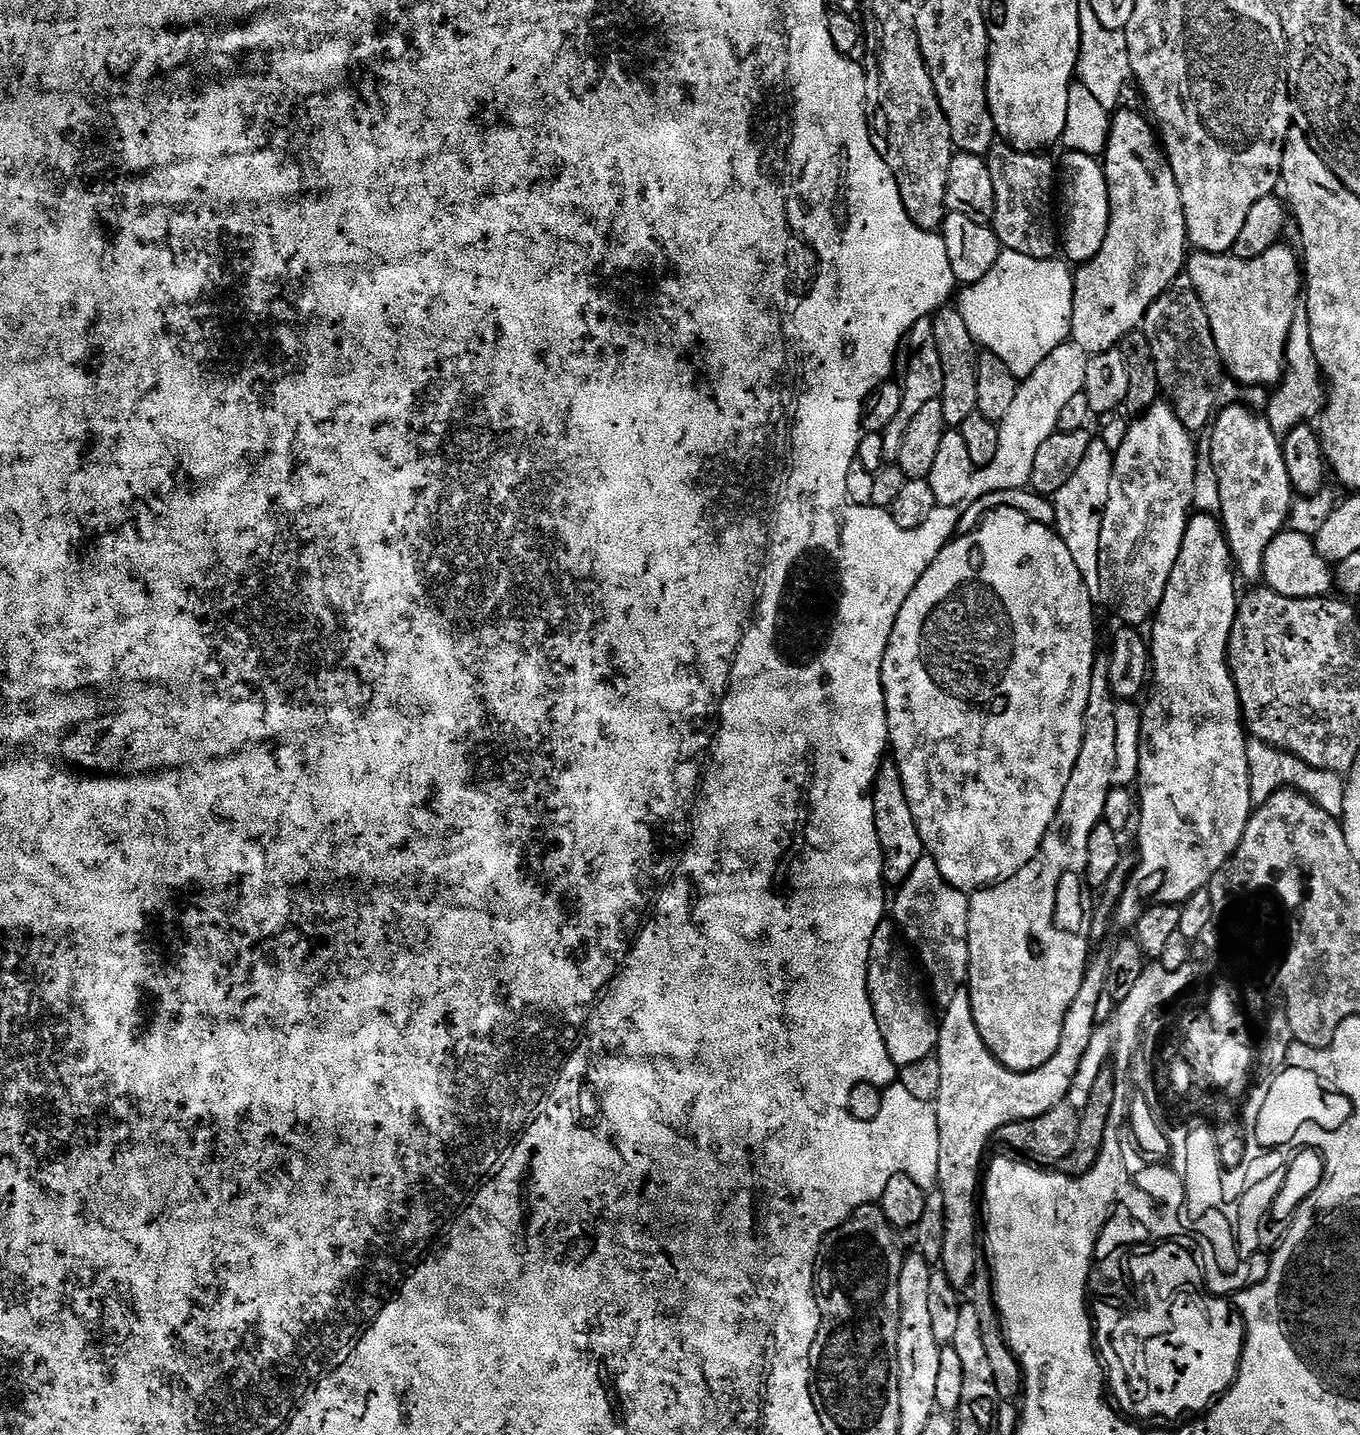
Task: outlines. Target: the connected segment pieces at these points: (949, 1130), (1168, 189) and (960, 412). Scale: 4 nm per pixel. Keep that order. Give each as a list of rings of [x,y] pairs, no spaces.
[[[1093,955],[1088,961],[1088,969],[1084,971],[1084,981],[1082,986],[1078,986],[1078,994],[1074,994],[1074,1002],[1070,1006],[1070,1010],[1066,1014],[1064,1019],[1064,1033],[1062,1034],[1062,1042],[1060,1043],[1060,1049],[1054,1053],[1049,1060],[1043,1064],[1040,1068],[1036,1068],[1032,1072],[1015,1072],[1006,1067],[1005,1064],[1000,1063],[999,1060],[993,1056],[992,1052],[986,1046],[986,1042],[982,1042],[982,1034],[978,1034],[978,1026],[974,1022],[974,1010],[970,1006],[970,994],[967,987],[960,988],[958,994],[954,994],[954,1002],[950,1002],[946,1005],[942,1012],[942,1019],[939,1021],[940,1025],[940,1037],[936,1043],[936,1051],[934,1053],[935,1058],[941,1063],[942,1068],[942,1082],[939,1087],[938,1096],[934,1103],[936,1110],[936,1117],[938,1118],[938,1188],[945,1195],[945,1241],[942,1247],[941,1260],[939,1267],[946,1274],[946,1278],[950,1278],[950,1282],[957,1290],[964,1290],[969,1287],[974,1278],[974,1270],[978,1263],[978,1257],[976,1257],[976,1244],[978,1248],[978,1236],[976,1240],[976,1200],[978,1204],[978,1185],[982,1180],[982,1164],[980,1168],[980,1159],[984,1156],[984,1147],[988,1144],[988,1139],[995,1137],[1002,1126],[1006,1126],[1010,1122],[1018,1122],[1019,1120],[1029,1120],[1030,1118],[1038,1118],[1038,1114],[1046,1114],[1046,1110],[1054,1110],[1054,1106],[1065,1103],[1068,1099],[1068,1092],[1072,1088],[1074,1078],[1078,1074],[1078,1070],[1082,1066],[1082,1058],[1086,1054],[1086,1050],[1090,1046],[1092,1036],[1095,1034],[1098,1027],[1098,1021],[1096,1021],[1096,1007],[1103,1002],[1104,996],[1106,997],[1106,985],[1108,982],[1108,961],[1109,957]]]
[[[1119,112],[1111,117],[1108,146],[1102,153],[1110,194],[1110,222],[1106,230],[1106,242],[1102,242],[1102,250],[1098,250],[1095,258],[1075,269],[1072,281],[1074,306],[1070,340],[1089,354],[1113,351],[1124,337],[1143,325],[1144,316],[1152,303],[1185,271],[1186,253],[1190,248],[1182,194],[1158,139],[1157,129],[1147,115],[1144,117],[1136,112]]]
[[[945,306],[931,317],[934,330],[934,342],[938,342],[938,354],[942,358],[942,390],[939,400],[942,402],[944,423],[958,426],[976,412],[978,402],[978,345],[973,340],[970,330],[966,330],[966,322],[955,307]]]

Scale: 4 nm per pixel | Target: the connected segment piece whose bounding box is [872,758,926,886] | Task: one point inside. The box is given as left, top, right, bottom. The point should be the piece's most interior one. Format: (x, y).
(902, 848)

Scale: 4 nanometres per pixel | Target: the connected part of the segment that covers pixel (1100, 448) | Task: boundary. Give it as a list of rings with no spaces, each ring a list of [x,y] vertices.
[[[1100,438],[1093,439],[1086,450],[1086,458],[1082,458],[1082,466],[1078,466],[1070,482],[1066,482],[1066,486],[1062,486],[1062,490],[1058,490],[1054,497],[1054,527],[1059,532],[1062,542],[1066,542],[1066,550],[1070,550],[1086,586],[1091,589],[1095,589],[1100,582],[1100,535],[1106,502],[1110,498],[1113,459],[1113,449],[1108,449]]]

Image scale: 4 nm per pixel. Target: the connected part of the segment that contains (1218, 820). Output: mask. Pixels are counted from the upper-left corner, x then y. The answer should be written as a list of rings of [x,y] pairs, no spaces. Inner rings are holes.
[[[1196,512],[1189,515],[1186,534],[1182,538],[1182,550],[1178,554],[1178,562],[1174,562],[1170,582],[1166,582],[1166,594],[1162,594],[1160,608],[1150,624],[1150,629],[1152,628],[1152,636],[1150,632],[1150,684],[1151,687],[1156,687],[1156,693],[1149,698],[1148,705],[1143,705],[1140,714],[1140,771],[1138,773],[1140,833],[1136,836],[1137,842],[1140,843],[1140,861],[1138,859],[1135,861],[1134,871],[1128,877],[1124,893],[1120,895],[1120,901],[1116,904],[1115,927],[1135,929],[1136,923],[1142,918],[1144,912],[1157,899],[1155,896],[1159,894],[1160,888],[1168,888],[1167,903],[1175,906],[1183,906],[1193,895],[1205,891],[1213,883],[1214,878],[1221,875],[1222,869],[1238,850],[1238,846],[1246,834],[1248,820],[1252,817],[1254,805],[1250,786],[1250,770],[1248,769],[1249,737],[1246,735],[1246,725],[1242,719],[1236,683],[1232,677],[1232,671],[1228,669],[1228,643],[1238,607],[1236,584],[1238,585],[1238,576],[1234,571],[1232,551],[1228,548],[1224,525],[1215,515],[1207,512]]]

